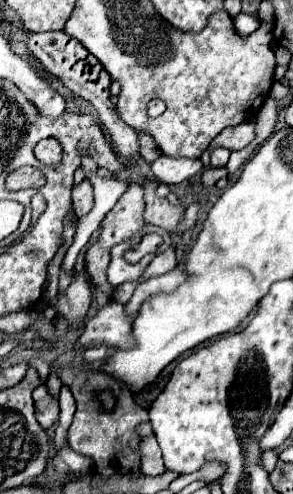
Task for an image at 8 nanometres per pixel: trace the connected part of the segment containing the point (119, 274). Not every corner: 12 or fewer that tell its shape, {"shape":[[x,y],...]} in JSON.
{"shape":[[126,243],[112,249],[108,283],[140,281],[148,265],[124,261]]}

